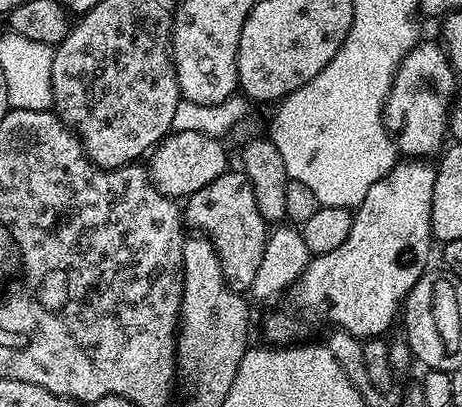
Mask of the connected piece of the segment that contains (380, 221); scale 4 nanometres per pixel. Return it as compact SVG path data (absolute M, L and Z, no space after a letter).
M398 160L391 170L380 180L376 180L376 184L372 184L372 188L368 188L368 196L364 196L364 200L353 211L354 223L352 224L352 232L348 232L348 240L344 240L344 244L340 244L340 248L335 248L333 252L324 252L323 254L311 257L306 271L298 277L297 282L292 287L292 295L294 294L294 302L306 314L311 314L314 318L323 318L326 322L331 322L331 327L347 330L349 334L354 334L360 339L376 338L385 335L386 329L394 322L394 317L399 317L400 311L403 309L406 297L410 295L411 288L416 285L427 273L430 262L430 242L432 243L432 235L430 232L430 201L432 200L432 188L436 184L436 169L430 166L426 160Z

